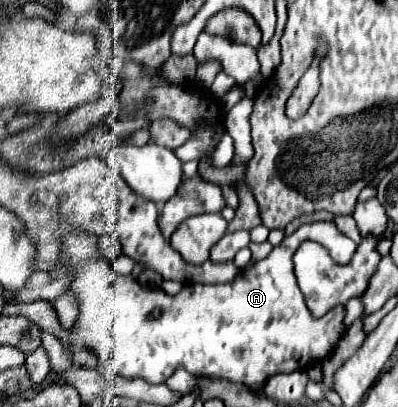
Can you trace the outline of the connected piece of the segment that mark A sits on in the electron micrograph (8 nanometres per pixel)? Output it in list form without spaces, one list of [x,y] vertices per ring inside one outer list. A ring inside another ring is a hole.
[[[332,220],[312,222],[300,226],[292,236],[286,236],[282,244],[276,246],[264,260],[256,262],[252,270],[248,270],[240,278],[234,278],[230,284],[186,284],[176,296],[170,296],[164,290],[150,290],[138,286],[132,274],[116,274],[110,268],[112,264],[98,250],[98,238],[94,234],[82,230],[66,232],[62,236],[60,268],[66,268],[74,276],[68,292],[76,296],[80,310],[70,330],[70,342],[72,346],[92,352],[102,362],[102,366],[108,368],[110,362],[112,372],[120,376],[144,376],[152,384],[166,382],[182,366],[198,378],[222,378],[230,382],[242,382],[250,388],[262,386],[264,380],[272,374],[302,370],[314,362],[324,360],[344,334],[344,306],[336,306],[322,318],[314,318],[304,304],[302,292],[294,276],[294,260],[290,256],[290,242],[304,240],[324,244],[324,248],[332,250],[334,262],[348,264],[356,252],[356,244],[348,236],[344,236]],[[154,308],[160,308],[162,316],[158,320],[148,320],[148,314]],[[108,332],[114,340],[110,360],[106,360],[106,340],[100,338],[108,338]]]

